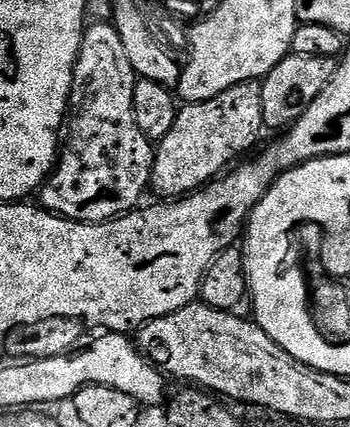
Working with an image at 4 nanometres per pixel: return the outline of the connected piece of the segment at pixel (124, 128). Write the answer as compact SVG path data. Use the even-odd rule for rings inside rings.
M112 21L86 25L73 69L73 87L69 93L67 111L67 137L60 147L53 173L45 179L45 185L39 191L42 210L58 214L60 218L70 218L72 222L110 222L112 218L119 218L142 205L141 197L145 189L150 189L153 177L155 146L147 136L143 136L143 132L139 132L139 124L135 124L133 93L138 81L135 68L131 68L131 60L123 48L123 39Z

